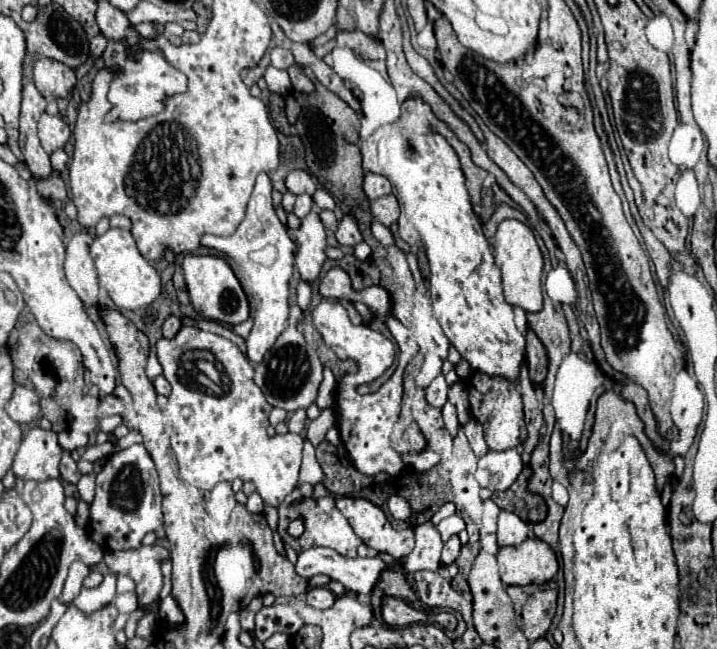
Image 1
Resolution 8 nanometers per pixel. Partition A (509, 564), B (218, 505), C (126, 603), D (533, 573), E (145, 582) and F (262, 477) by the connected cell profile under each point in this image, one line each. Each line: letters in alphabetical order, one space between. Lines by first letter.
A D
B
C
E
F

